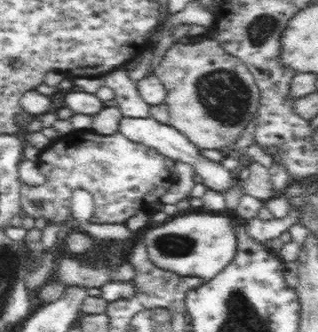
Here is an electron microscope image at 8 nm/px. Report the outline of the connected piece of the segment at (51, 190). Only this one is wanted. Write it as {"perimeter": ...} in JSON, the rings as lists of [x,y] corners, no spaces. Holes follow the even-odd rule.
{"perimeter":[[[73,131],[40,150],[36,164],[46,181],[30,185],[20,179],[20,206],[24,216],[34,220],[45,219],[51,225],[69,225],[73,219],[70,202],[80,196],[80,190],[88,191],[90,201],[95,203],[96,210],[91,213],[90,222],[125,223],[136,211],[153,212],[151,205],[160,201],[160,197],[175,183],[169,176],[167,158],[163,154],[117,132],[101,135],[95,131]],[[35,197],[45,201],[41,209],[31,207],[31,199]]]}

